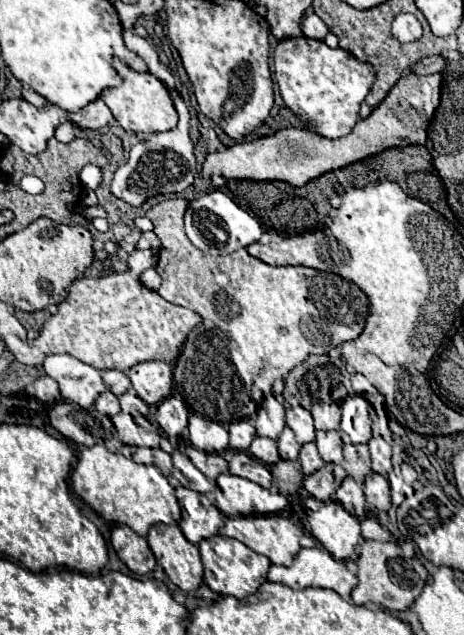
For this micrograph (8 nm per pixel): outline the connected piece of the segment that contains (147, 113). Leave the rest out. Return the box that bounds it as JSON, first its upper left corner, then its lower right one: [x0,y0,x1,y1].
[102,57,178,133]

